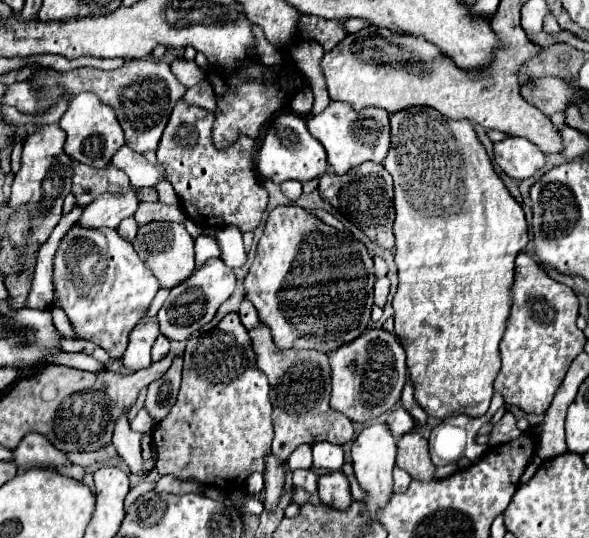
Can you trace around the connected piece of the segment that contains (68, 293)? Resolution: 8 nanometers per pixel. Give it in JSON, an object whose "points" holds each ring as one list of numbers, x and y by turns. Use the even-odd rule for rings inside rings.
{"points":[[72,225,68,233,62,237,54,261,52,261,52,281,58,295,58,307,66,313,72,327,76,329,76,337,86,339,102,347,112,359,124,355,128,345,128,335,134,325,144,317,146,309,150,307,152,299,156,297,160,285,152,271,140,261,130,241,122,239,116,229,102,227,102,229,88,229,82,225]]}

